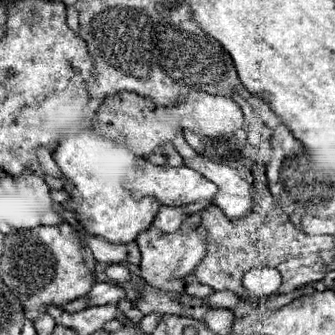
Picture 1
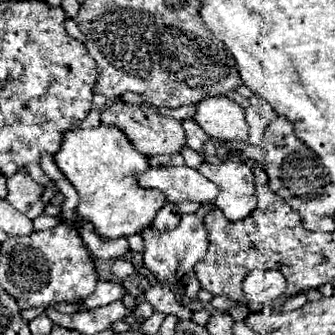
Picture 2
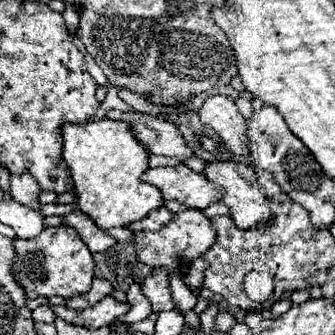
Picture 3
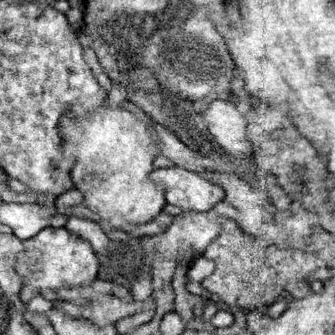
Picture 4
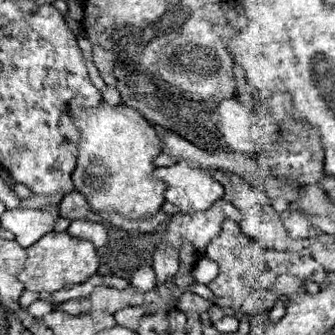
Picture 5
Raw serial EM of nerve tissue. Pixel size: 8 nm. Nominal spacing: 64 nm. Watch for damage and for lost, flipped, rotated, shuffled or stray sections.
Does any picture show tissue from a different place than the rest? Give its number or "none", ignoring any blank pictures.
none

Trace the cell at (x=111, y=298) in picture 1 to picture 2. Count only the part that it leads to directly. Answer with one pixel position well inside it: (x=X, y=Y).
(x=106, y=293)

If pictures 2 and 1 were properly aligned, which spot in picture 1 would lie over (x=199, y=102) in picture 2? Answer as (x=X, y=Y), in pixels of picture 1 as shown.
(x=196, y=100)

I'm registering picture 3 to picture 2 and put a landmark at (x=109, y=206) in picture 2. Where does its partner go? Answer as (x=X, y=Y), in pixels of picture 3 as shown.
(x=102, y=203)

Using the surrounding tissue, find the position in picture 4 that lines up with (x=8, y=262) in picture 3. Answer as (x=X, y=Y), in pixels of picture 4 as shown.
(x=4, y=259)

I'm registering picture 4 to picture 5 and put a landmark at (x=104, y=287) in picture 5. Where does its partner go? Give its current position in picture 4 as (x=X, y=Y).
(x=105, y=294)

